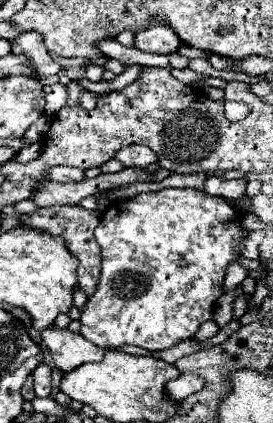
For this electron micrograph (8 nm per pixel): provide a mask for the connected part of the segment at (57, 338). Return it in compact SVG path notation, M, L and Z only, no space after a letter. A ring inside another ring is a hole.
M43 329L41 339L49 347L53 363L63 373L73 371L73 367L79 367L83 363L101 361L107 353L101 347L95 347L89 339L83 339L83 335L71 333L69 329Z

